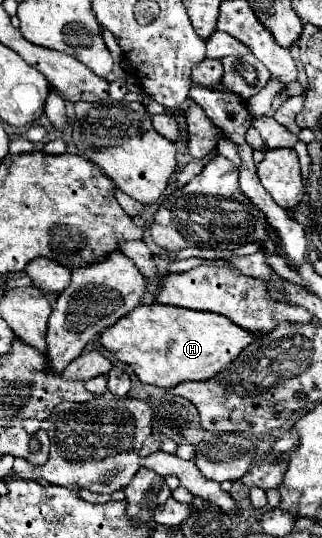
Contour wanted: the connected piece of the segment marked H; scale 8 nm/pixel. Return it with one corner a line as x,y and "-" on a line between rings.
140,304
108,326
100,344
138,376
140,382
172,388
186,380
206,380
224,370
256,336
214,312
196,312
166,304

